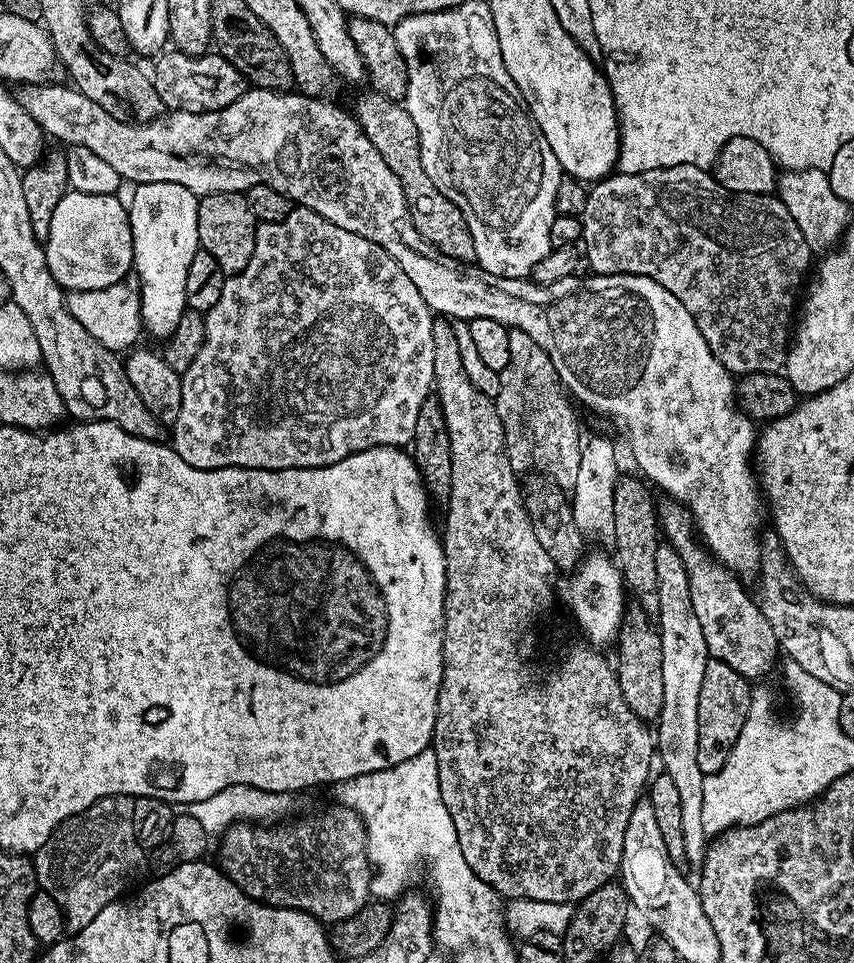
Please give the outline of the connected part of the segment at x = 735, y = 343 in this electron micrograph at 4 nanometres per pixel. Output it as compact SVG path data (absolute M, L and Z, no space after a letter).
M685 166L683 168L659 168L645 172L617 171L593 183L588 190L586 208L581 215L581 235L586 262L587 264L589 262L591 266L589 269L595 275L646 276L672 293L674 298L677 298L678 302L681 302L692 315L698 330L702 330L702 338L706 338L710 350L718 358L718 362L722 362L726 371L733 374L747 374L780 372L783 369L784 361L788 359L790 329L794 324L794 309L798 304L798 293L809 275L808 259L813 259L814 253L806 246L806 238L802 238L794 218L790 218L790 210L786 210L779 195L762 192L727 192L717 183L715 175L709 174L703 168Z

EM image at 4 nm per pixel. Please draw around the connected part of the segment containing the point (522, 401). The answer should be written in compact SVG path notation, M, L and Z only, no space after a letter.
M509 328L508 337L510 362L506 362L499 373L500 389L494 399L498 418L502 418L504 446L510 466L517 474L528 474L535 470L548 476L560 488L570 490L575 485L582 457L580 424L572 409L573 401L560 382L554 362L550 362L546 350L542 350L542 346L538 346L530 334Z

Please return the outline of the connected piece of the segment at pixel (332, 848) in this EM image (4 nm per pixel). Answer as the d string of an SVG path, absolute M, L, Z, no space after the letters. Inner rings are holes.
M343 806L333 809L333 812L320 812L305 820L293 819L275 826L253 826L248 822L231 824L218 840L220 871L225 872L250 898L275 908L302 910L325 926L342 922L342 918L350 918L350 914L358 914L362 906L369 904L372 896L372 863L368 861L364 823L356 813Z

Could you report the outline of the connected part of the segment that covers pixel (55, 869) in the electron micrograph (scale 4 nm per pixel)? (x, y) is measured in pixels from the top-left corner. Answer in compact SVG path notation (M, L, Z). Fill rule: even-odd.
M107 796L82 810L77 816L63 820L49 840L34 854L39 891L50 894L50 898L54 898L58 906L62 906L64 923L67 931L72 934L90 926L90 922L94 922L94 918L102 914L102 906L110 906L110 902L121 899L137 883L135 880L149 864L146 850L138 842L134 830L134 799L131 796Z

